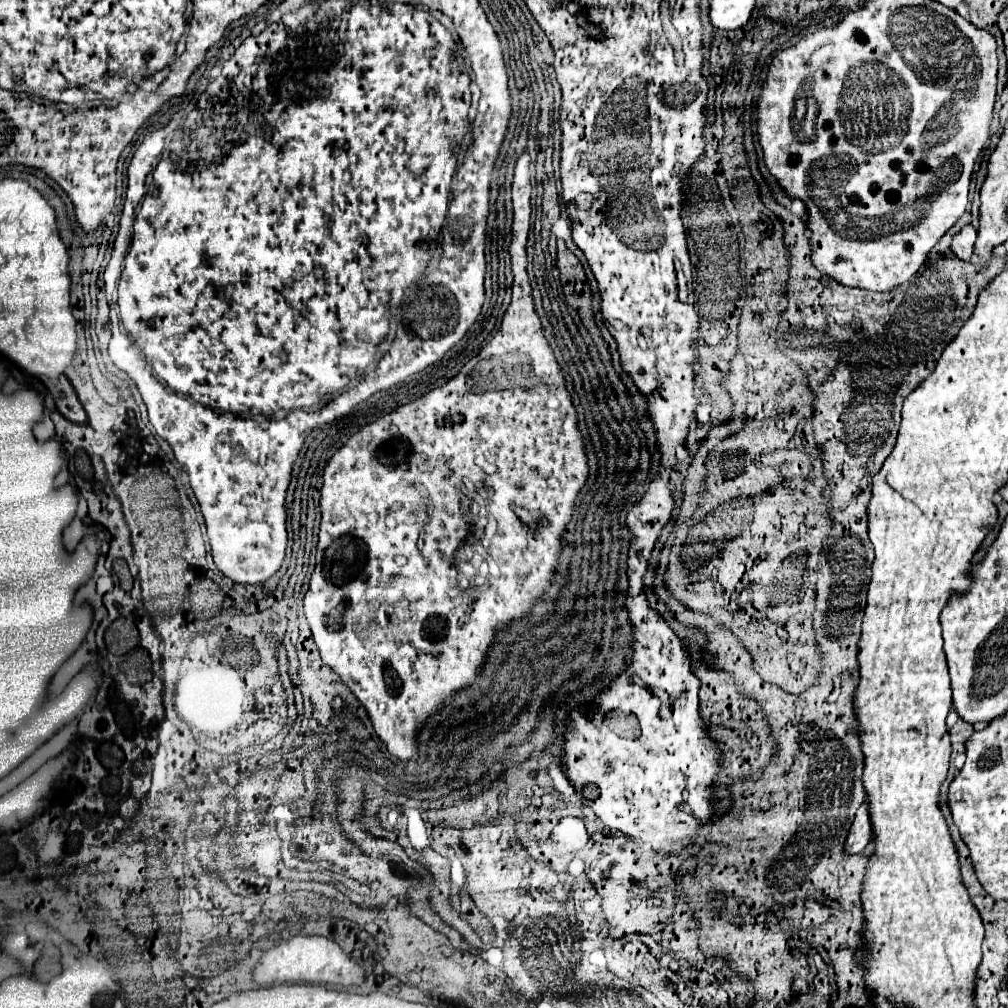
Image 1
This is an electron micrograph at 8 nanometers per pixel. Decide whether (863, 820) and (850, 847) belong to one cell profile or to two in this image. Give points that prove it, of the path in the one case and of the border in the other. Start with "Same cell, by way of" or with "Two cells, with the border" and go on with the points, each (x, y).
Same cell, by way of (858, 846)

